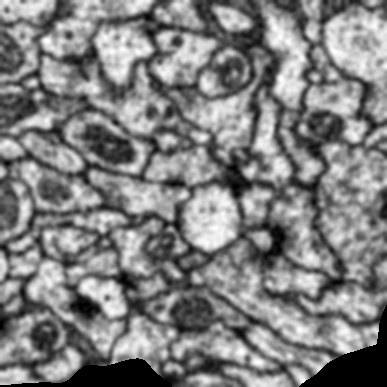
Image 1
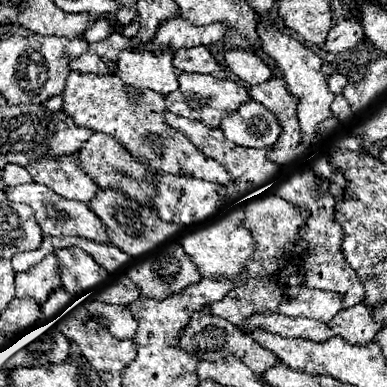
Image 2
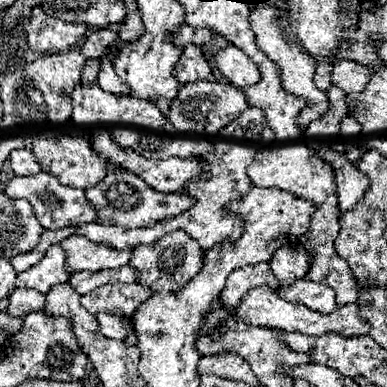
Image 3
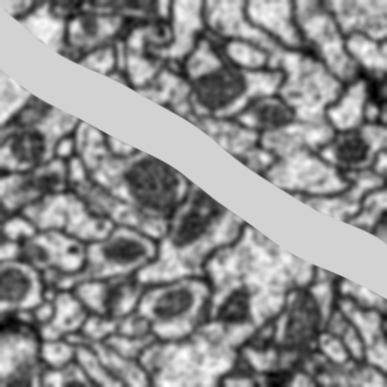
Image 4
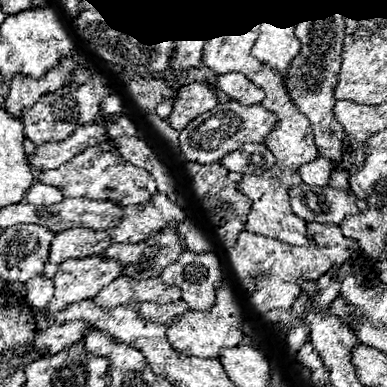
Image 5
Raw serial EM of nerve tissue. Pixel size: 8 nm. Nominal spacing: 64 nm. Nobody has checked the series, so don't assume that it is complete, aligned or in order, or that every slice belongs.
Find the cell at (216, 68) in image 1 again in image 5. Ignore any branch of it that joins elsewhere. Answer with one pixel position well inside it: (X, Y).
(250, 159)

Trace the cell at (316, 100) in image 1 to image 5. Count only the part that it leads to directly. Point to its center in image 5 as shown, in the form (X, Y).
(307, 202)

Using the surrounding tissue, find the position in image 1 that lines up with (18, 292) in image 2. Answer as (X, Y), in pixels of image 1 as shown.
(11, 271)

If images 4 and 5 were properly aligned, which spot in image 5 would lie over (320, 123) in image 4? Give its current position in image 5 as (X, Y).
(293, 172)

